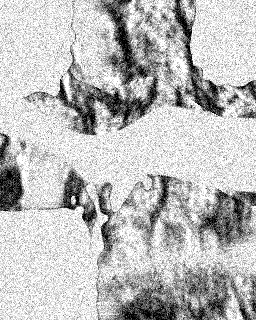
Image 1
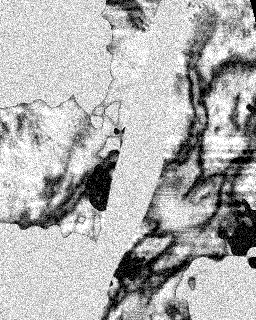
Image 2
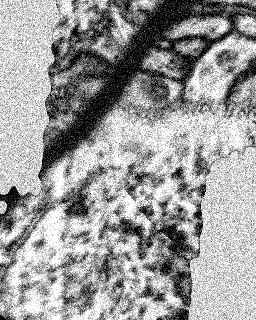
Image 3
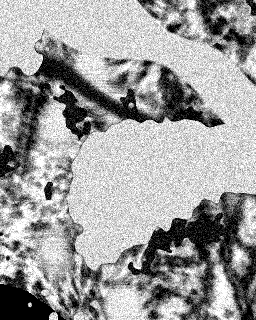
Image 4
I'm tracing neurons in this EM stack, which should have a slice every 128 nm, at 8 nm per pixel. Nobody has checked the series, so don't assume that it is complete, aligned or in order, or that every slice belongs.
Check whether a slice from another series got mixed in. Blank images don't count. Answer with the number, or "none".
1

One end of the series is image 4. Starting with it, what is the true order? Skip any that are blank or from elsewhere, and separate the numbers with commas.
4, 3, 2

